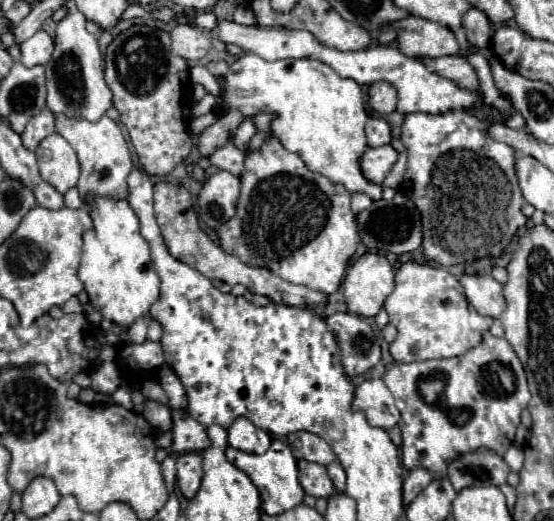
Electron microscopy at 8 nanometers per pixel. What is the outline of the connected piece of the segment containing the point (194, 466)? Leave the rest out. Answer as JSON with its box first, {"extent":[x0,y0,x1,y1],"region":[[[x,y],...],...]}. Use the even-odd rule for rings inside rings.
{"extent":[177,453,203,499],"region":[[[185,453],[177,459],[177,485],[187,499],[193,499],[201,487],[203,461],[197,453]]]}

